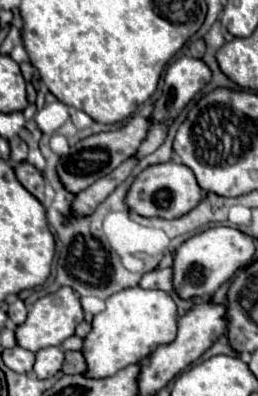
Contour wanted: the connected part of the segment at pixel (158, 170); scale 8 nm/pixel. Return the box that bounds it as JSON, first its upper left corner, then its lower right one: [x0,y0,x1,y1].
[126,161,202,219]

